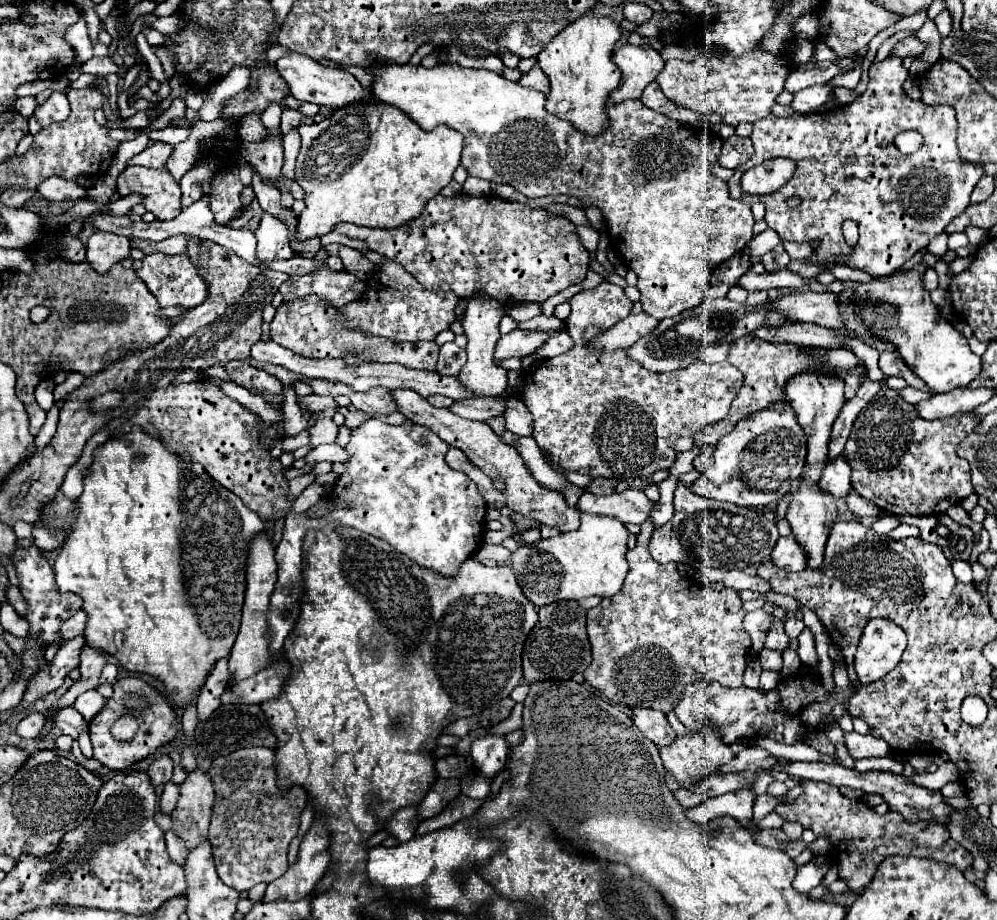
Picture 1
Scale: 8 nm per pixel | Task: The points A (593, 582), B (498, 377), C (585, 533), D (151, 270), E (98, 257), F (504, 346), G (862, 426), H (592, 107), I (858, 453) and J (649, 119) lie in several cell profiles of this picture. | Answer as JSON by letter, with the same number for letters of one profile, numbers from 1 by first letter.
{"A":1,"B":2,"C":1,"D":3,"E":4,"F":5,"G":6,"H":7,"I":6,"J":8}

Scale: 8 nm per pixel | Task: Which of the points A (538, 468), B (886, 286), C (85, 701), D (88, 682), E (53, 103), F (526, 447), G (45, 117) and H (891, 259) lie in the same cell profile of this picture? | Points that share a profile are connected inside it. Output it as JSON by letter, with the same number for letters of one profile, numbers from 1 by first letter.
{"A":1,"B":2,"C":3,"D":4,"E":5,"F":1,"G":5,"H":6}

